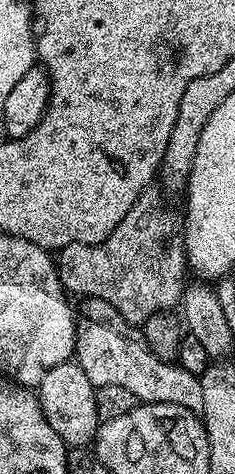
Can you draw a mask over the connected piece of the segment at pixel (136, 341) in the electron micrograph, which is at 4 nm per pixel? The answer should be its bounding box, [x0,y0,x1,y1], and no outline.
[76,296,202,411]

